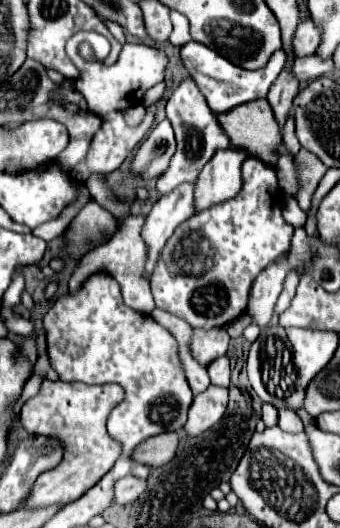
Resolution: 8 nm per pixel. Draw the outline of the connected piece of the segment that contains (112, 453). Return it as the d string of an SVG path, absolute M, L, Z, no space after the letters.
M44 381L42 389L36 397L28 399L26 405L22 407L20 413L20 421L24 425L24 429L30 435L46 435L46 437L58 437L64 441L66 453L64 453L64 461L50 471L44 471L30 495L26 497L26 501L20 505L24 509L42 509L42 507L50 507L50 505L68 505L72 501L76 501L78 497L82 497L92 485L96 485L116 463L118 455L120 455L120 445L108 435L106 431L106 419L108 413L124 399L124 389L120 389L120 385L86 385L86 383L78 383L78 381Z

